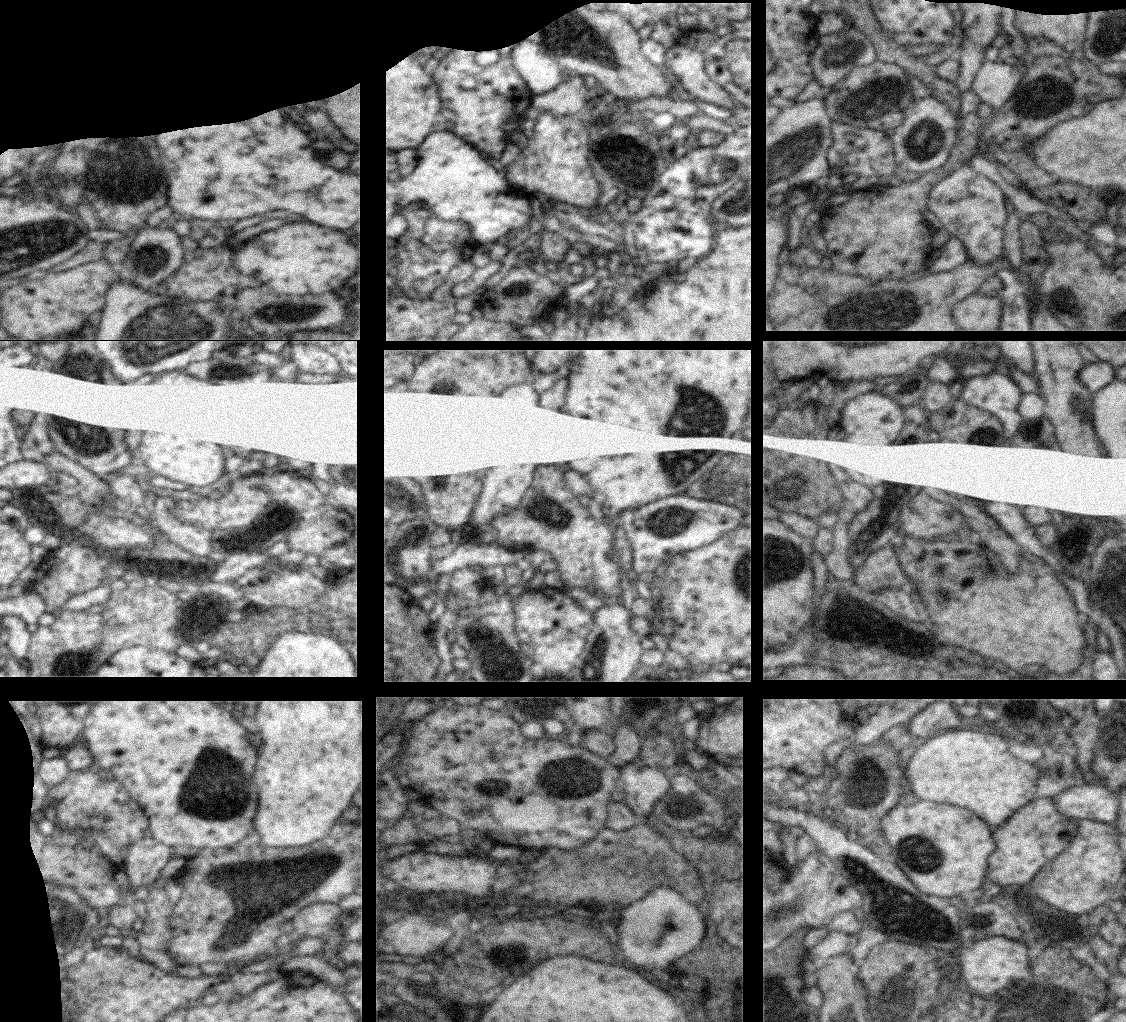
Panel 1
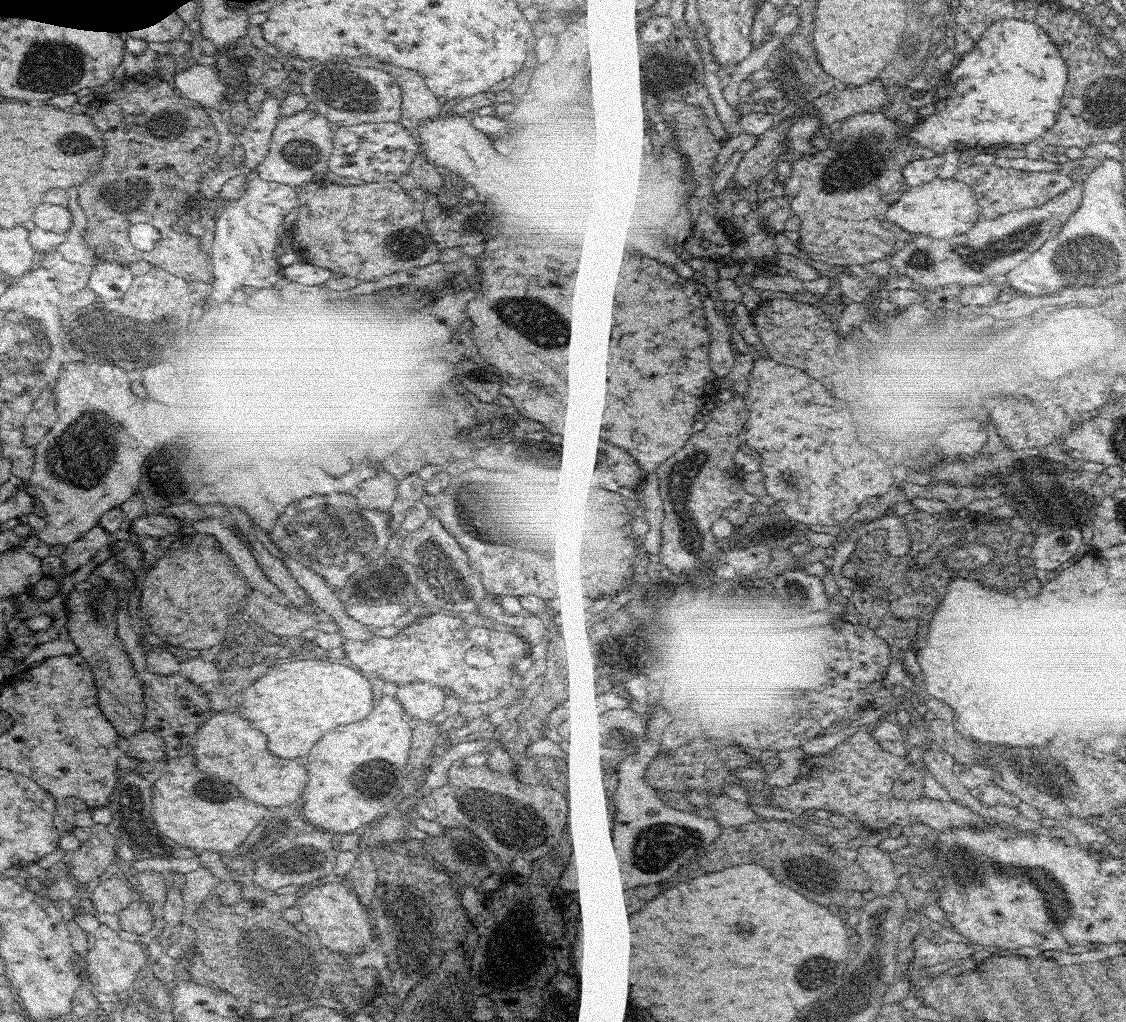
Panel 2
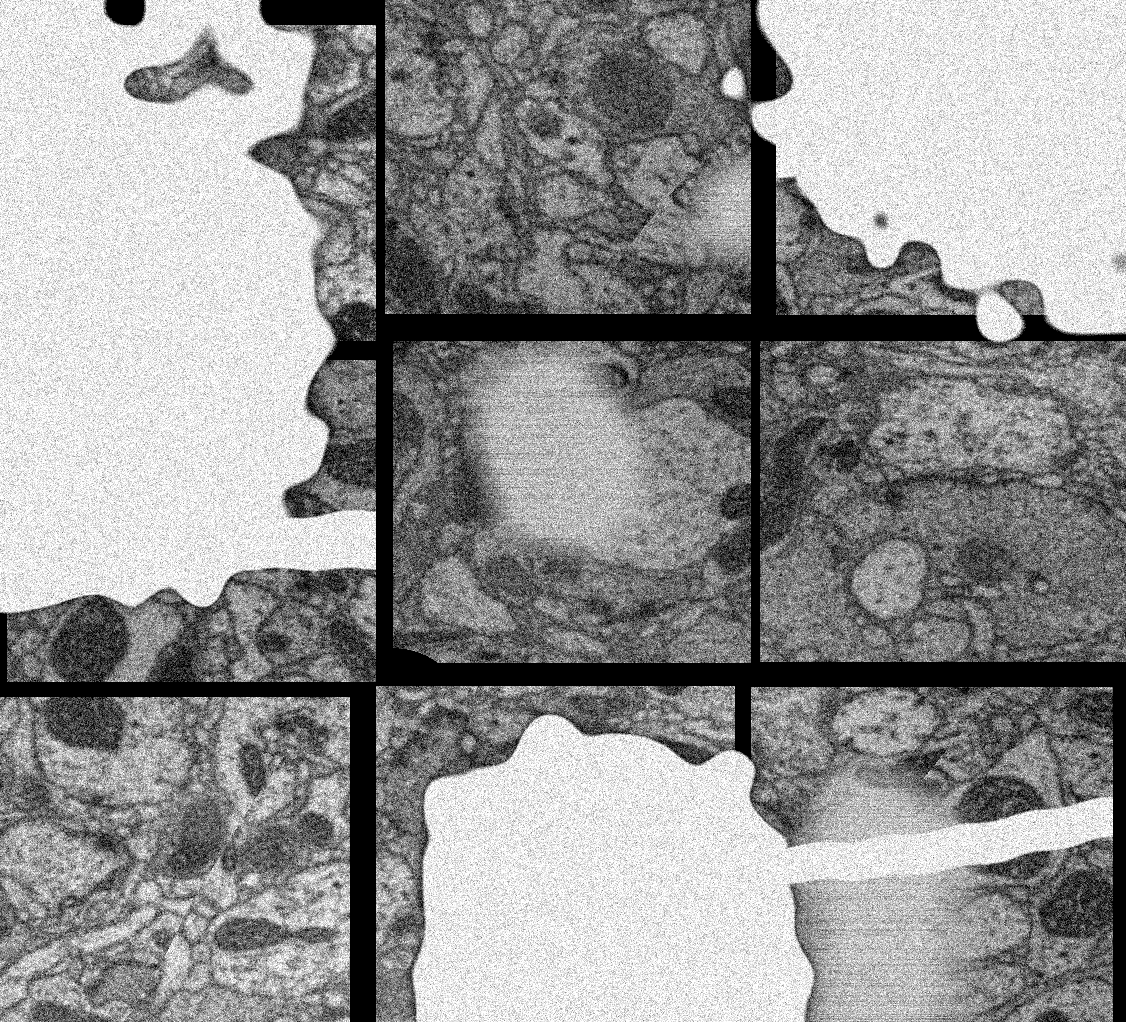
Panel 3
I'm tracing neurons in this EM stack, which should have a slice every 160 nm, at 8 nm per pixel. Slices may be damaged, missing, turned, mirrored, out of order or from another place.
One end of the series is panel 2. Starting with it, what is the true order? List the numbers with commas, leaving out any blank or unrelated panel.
2, 3, 1

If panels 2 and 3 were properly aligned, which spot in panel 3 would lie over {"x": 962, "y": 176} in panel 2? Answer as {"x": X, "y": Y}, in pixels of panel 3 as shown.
{"x": 912, "y": 692}

